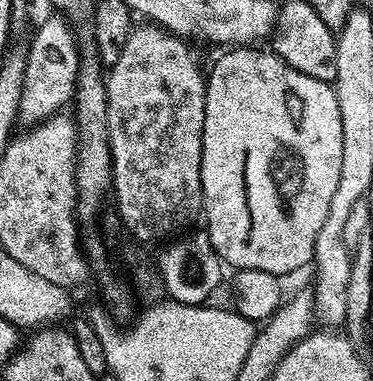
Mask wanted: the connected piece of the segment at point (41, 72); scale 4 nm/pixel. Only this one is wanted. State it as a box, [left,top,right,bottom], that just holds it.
[18,17,80,124]

